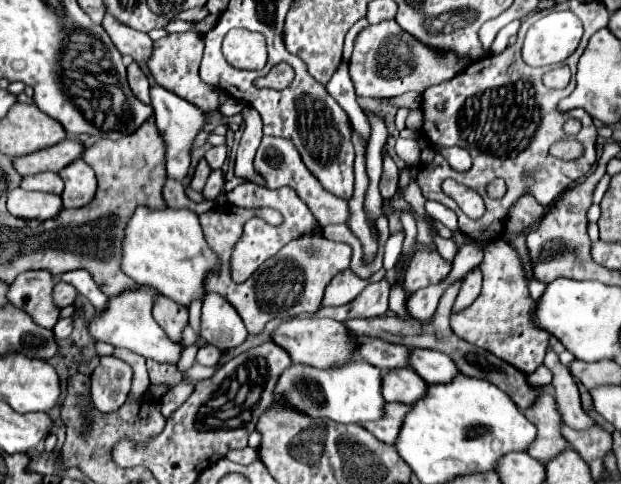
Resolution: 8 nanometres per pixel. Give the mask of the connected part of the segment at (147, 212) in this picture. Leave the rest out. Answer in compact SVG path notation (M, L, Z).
M139 207L123 243L123 273L141 285L155 287L161 295L189 309L193 299L205 299L209 275L219 273L219 257L207 245L201 223L187 209L145 209Z

